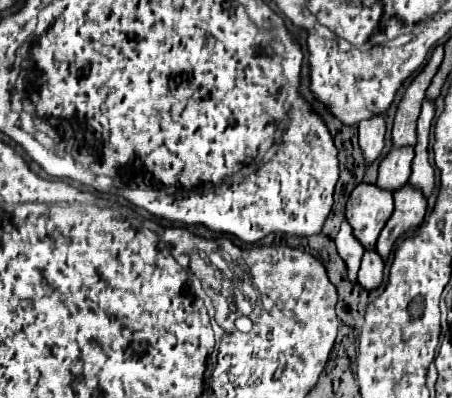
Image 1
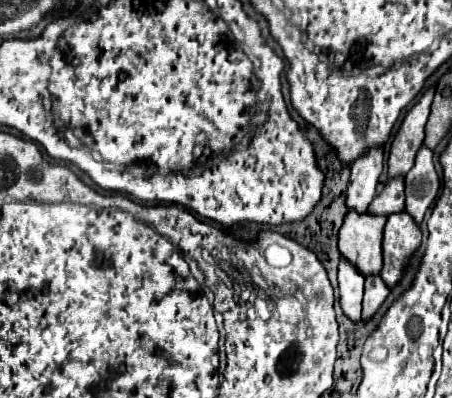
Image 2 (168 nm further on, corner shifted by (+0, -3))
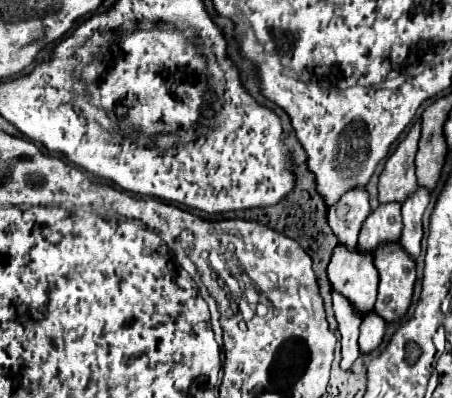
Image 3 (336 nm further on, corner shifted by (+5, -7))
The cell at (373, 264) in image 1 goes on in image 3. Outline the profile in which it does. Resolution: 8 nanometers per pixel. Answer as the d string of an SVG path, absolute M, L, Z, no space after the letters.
M372 310L366 312L360 324L360 352L372 352L374 348L378 348L384 336L384 328L386 328L386 322L382 320L382 316L374 314Z

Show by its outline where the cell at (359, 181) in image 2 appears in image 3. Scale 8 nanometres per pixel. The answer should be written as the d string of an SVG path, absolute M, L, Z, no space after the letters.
M350 188L350 192L344 192L338 204L334 204L334 208L328 210L328 224L338 236L340 244L354 248L358 242L360 226L368 214L370 204L366 188Z

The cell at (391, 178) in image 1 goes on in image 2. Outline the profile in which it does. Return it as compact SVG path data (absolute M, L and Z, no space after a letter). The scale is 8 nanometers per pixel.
M403 178L389 180L383 192L371 202L369 214L373 216L391 216L405 210L405 182Z

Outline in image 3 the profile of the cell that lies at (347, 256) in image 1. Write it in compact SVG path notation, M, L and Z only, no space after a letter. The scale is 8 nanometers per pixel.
M332 292L332 302L334 302L334 314L338 320L338 330L342 334L342 370L348 370L352 362L358 358L358 326L360 326L360 316L350 308L350 300L344 296L338 296L338 292Z

